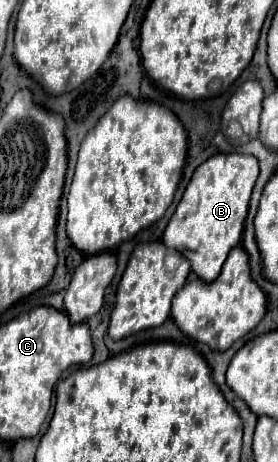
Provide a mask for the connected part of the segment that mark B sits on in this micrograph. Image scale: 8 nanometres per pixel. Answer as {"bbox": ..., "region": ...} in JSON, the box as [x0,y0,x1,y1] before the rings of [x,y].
{"bbox":[163,153,259,283],"region":[[[217,153],[197,167],[183,199],[165,227],[163,243],[189,259],[193,273],[211,283],[219,277],[227,253],[241,243],[243,221],[249,209],[249,197],[259,175],[259,163],[253,155]]]}

